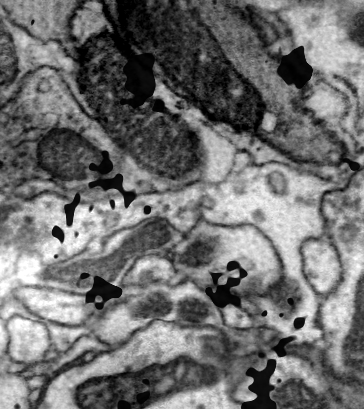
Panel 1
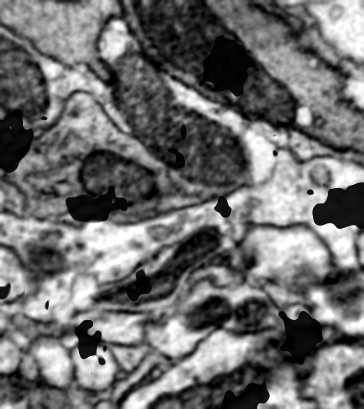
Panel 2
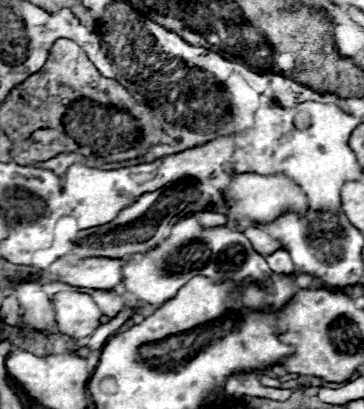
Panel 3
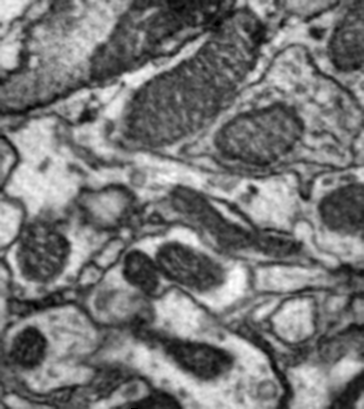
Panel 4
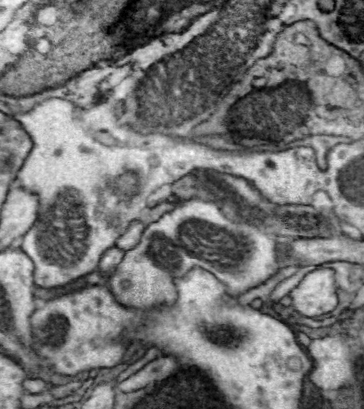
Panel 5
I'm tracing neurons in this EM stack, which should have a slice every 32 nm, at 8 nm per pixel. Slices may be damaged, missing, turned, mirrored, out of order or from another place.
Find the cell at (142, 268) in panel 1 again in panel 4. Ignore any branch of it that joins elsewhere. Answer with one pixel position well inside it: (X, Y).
(148, 229)

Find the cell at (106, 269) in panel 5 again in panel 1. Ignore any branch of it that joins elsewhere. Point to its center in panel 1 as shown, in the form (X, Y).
(235, 318)

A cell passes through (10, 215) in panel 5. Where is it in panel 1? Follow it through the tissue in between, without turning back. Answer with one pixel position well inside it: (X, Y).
(321, 267)

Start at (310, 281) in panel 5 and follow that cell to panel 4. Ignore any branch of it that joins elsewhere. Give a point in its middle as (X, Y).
(295, 322)

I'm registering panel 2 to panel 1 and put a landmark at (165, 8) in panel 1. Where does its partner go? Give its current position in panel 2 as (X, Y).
(187, 17)

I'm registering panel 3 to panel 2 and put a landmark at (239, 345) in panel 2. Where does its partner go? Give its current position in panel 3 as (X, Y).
(221, 290)

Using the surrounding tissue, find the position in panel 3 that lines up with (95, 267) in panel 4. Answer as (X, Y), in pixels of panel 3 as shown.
(274, 255)

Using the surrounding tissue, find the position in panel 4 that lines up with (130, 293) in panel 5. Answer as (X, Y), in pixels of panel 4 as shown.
(108, 312)

